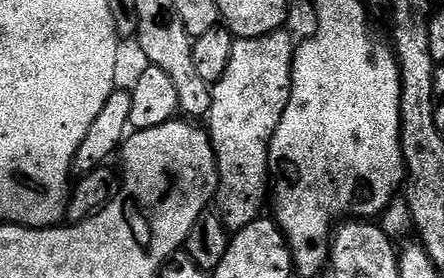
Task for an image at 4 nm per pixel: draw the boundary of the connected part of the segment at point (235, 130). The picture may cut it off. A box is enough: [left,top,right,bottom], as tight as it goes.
[208,29,296,233]

